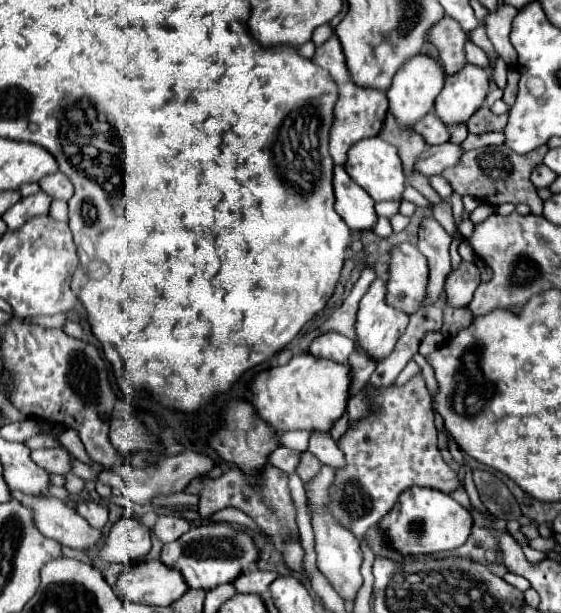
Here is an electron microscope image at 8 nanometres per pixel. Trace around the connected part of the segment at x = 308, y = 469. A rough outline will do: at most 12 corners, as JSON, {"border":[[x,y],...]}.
{"border":[[310,451],[302,455],[298,475],[304,483],[318,473],[320,463]]}

